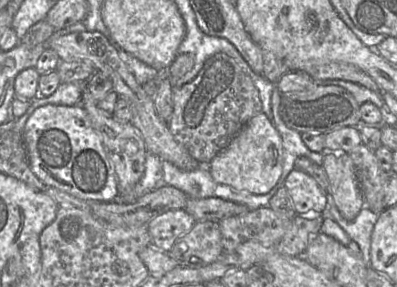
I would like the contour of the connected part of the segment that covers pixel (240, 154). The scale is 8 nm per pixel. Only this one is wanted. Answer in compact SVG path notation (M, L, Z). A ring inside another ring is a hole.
M265 113L252 117L230 144L207 165L215 182L255 195L269 193L277 184L283 169L282 138Z

